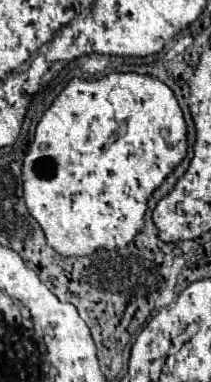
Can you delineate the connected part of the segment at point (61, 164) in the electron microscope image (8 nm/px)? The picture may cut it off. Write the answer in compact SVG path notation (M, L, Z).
M112 72L100 80L84 80L84 78L72 78L68 86L58 94L58 98L52 102L52 106L44 112L36 126L34 142L30 144L30 150L24 158L22 164L22 184L24 184L24 202L28 212L38 220L46 234L48 246L52 246L58 254L62 256L90 256L98 250L114 250L114 248L124 248L130 244L136 234L144 228L144 214L146 214L146 204L152 196L152 192L172 174L172 170L182 162L182 158L188 152L186 144L186 132L188 126L184 122L182 108L174 96L174 92L158 78L146 76L146 74L134 74L134 72Z

